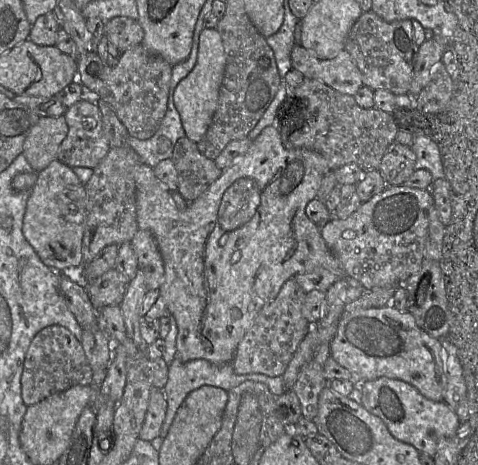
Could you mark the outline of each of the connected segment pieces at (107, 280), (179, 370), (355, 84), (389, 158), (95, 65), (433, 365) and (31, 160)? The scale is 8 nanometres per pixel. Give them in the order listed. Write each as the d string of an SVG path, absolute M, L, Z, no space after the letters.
M117 268L111 269L101 277L89 282L87 293L93 307L99 312L123 301L127 283Z
M175 357L171 364L168 365L168 380L162 389L167 400L167 411L159 436L162 439L167 436L177 410L190 392L204 385L210 385L230 391L247 380L265 384L269 388L270 392L275 396L282 395L287 391L282 376L270 377L264 374L239 375L235 373L232 364L215 365L205 359L195 359L188 362L182 362Z
M295 44L291 63L305 78L319 80L345 95L355 96L364 86L362 74L346 49L335 58L321 59L313 50Z
M394 142L382 157L379 170L388 186L399 186L415 171L415 162L411 147Z
M142 44L120 53L118 63L114 67L103 63L96 52L83 53L76 58L76 61L79 83L112 105L130 136L140 140L147 140L157 132L167 110L172 65L162 57L149 52Z
M391 305L356 309L343 312L337 321L337 331L330 341L330 356L345 367L355 377L354 384L387 377L404 381L415 387L424 397L433 401L444 401L444 390L447 383L446 354L441 340L431 337L418 327L413 315L408 311L399 311Z
M63 115L39 118L27 135L22 152L34 172L40 172L57 159L67 134L68 125Z

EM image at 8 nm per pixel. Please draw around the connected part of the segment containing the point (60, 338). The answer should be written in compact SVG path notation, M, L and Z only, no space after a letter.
M47 326L35 335L26 352L21 375L22 400L31 406L72 386L91 385L92 377L93 370L79 340L64 326Z

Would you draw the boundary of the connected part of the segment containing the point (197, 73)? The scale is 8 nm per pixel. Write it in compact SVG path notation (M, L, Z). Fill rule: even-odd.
M204 28L200 33L197 61L191 72L174 91L174 104L179 112L186 136L198 143L205 136L215 110L226 66L226 55L221 35L216 28Z

